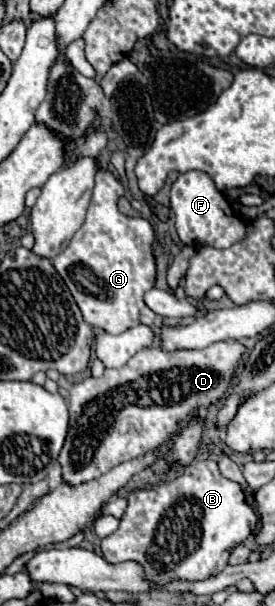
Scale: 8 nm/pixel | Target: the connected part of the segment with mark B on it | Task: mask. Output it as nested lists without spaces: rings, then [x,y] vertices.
[[[192,462],[184,468],[182,476],[160,486],[128,494],[128,508],[120,518],[118,530],[102,540],[102,556],[110,564],[120,564],[128,560],[138,562],[140,566],[144,566],[148,582],[156,582],[156,588],[174,580],[206,580],[224,570],[232,548],[252,534],[256,522],[258,518],[254,510],[246,504],[242,488],[236,482],[224,478],[218,472],[216,462]]]

